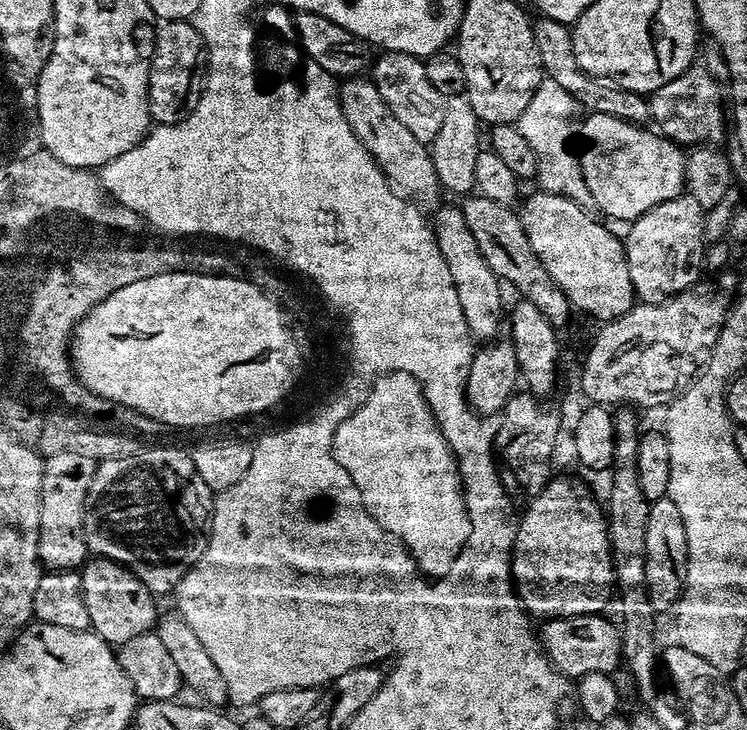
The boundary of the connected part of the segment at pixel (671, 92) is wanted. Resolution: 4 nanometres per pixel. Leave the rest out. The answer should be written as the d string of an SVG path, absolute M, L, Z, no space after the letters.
M707 67L689 68L648 96L651 123L669 140L681 146L719 145L724 136L724 120L726 124L726 96L720 93L720 88Z

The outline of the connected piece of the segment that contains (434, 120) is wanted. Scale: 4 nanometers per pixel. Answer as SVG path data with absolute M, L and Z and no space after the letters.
M384 52L380 56L372 66L372 80L376 89L398 122L418 141L431 145L445 117L445 97L438 94L438 90L427 81L425 66L419 57L404 52Z

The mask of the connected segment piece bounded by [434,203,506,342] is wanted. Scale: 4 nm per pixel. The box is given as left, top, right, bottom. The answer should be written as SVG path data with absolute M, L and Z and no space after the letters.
M455 203L443 204L435 209L436 251L442 254L446 266L450 269L450 279L454 282L454 290L458 290L458 306L462 306L468 333L472 335L473 341L491 342L501 335L500 319L503 316L505 319L506 316L505 289L500 277L494 274L494 270L490 270L486 258L482 258L482 250L478 250L478 242L474 239L470 226L466 226L466 218L460 207Z

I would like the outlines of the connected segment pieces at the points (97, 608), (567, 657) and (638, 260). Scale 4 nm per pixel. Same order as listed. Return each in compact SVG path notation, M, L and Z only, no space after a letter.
M92 558L80 572L86 610L90 610L91 631L97 632L107 644L119 646L138 634L151 632L158 619L157 597L132 571L117 560Z
M582 614L581 616L554 616L543 621L544 625L539 625L538 635L540 638L540 644L544 647L544 653L548 655L548 661L552 663L552 667L556 669L556 671L563 673L564 676L569 678L579 678L585 676L586 674L594 674L595 672L607 672L609 674L615 673L615 668L618 669L622 664L622 655L620 650L620 639L622 637L622 632L619 627L616 628L611 624L610 621L607 620L607 615L597 614L595 616L591 616L590 614Z
M681 194L646 210L627 225L628 237L625 235L622 243L637 301L661 304L697 283L700 271L706 268L705 215L705 208L692 196Z

